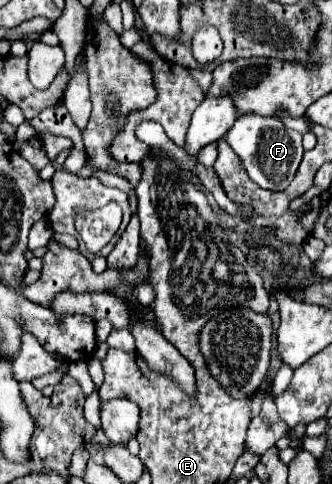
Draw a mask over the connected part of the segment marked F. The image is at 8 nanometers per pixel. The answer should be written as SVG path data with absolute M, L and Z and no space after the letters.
M244 115L238 117L232 125L230 133L224 137L228 145L234 149L234 153L240 157L246 173L250 179L268 191L282 191L286 189L294 173L302 161L302 133L284 127L284 123L278 117L260 117L260 115Z

